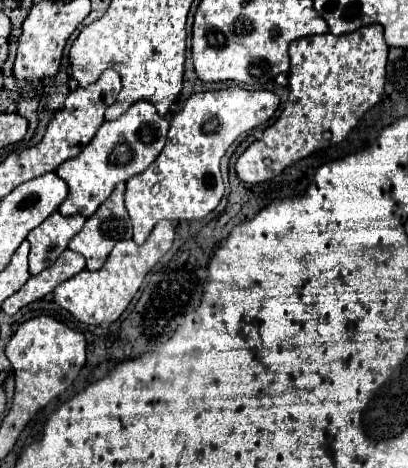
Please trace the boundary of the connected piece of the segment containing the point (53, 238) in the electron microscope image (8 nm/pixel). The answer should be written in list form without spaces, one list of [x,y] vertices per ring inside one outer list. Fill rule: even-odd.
[[[54,211],[44,223],[28,233],[30,241],[30,275],[36,275],[50,267],[58,259],[58,255],[68,247],[68,241],[82,229],[86,217],[72,215],[64,217]]]

